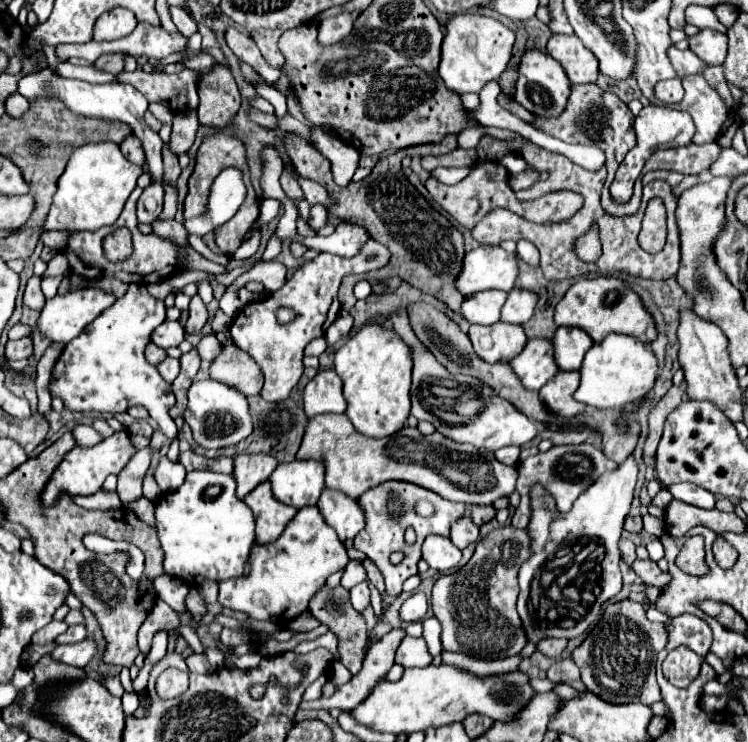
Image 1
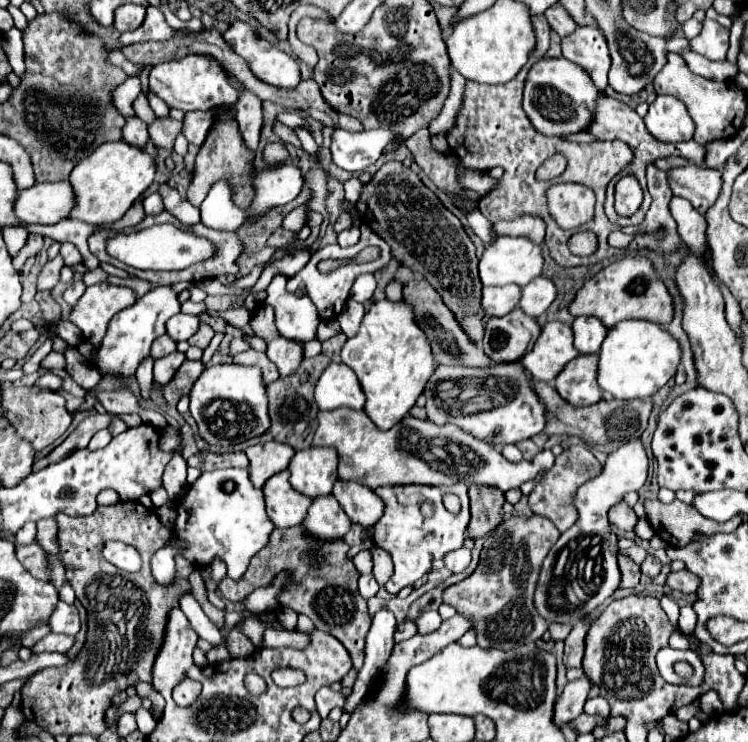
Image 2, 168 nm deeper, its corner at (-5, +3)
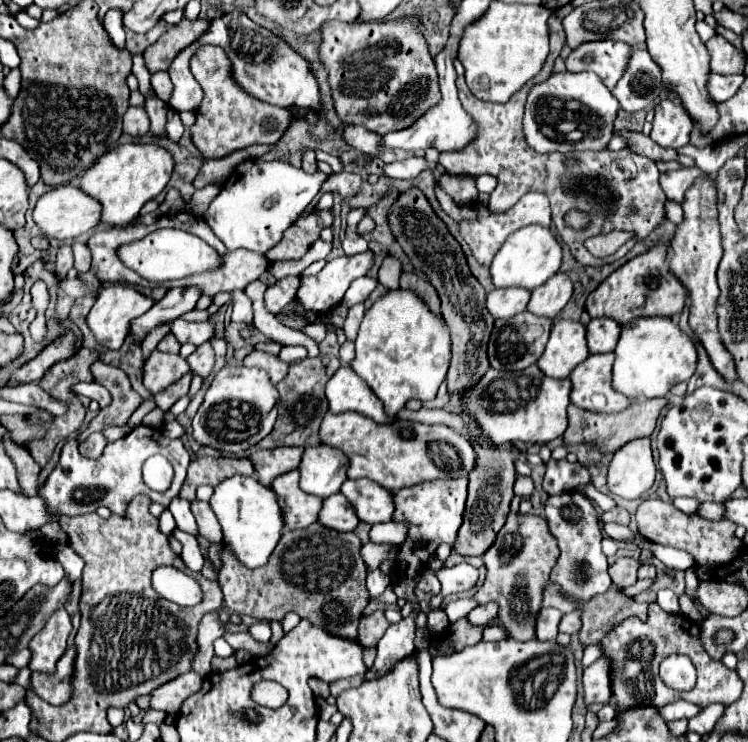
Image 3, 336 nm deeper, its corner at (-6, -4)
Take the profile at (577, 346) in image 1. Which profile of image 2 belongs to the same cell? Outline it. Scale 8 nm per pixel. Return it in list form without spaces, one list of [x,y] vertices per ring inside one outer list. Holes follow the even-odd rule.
[[[577,317],[573,321],[573,331],[575,347],[579,349],[579,353],[597,353],[607,335],[607,329],[597,317]]]

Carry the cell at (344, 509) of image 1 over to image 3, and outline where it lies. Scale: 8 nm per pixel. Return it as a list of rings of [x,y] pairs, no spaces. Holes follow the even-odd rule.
[[[346,480],[340,490],[350,504],[354,506],[354,512],[360,522],[366,524],[380,524],[390,522],[394,512],[392,492],[378,486],[372,480]]]

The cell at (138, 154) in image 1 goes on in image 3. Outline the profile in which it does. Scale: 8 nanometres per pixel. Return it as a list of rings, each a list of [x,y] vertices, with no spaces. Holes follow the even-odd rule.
[[[128,108],[124,114],[124,132],[130,136],[144,136],[148,134],[148,118],[146,118],[146,110],[144,108]]]

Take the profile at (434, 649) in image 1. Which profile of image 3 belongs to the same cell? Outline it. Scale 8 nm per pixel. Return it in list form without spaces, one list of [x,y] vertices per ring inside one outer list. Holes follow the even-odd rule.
[[[460,598],[460,600],[450,602],[450,604],[444,608],[444,612],[448,614],[448,620],[450,620],[450,622],[458,622],[458,620],[464,618],[474,606],[476,606],[476,602],[474,602],[472,598]]]

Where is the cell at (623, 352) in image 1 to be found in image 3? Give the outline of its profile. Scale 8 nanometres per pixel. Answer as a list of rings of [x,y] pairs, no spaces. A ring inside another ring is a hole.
[[[636,318],[634,322],[622,326],[622,334],[616,344],[614,356],[616,356],[612,366],[614,390],[634,402],[644,402],[650,398],[668,396],[672,386],[688,380],[696,370],[698,354],[692,338],[686,336],[672,320]]]

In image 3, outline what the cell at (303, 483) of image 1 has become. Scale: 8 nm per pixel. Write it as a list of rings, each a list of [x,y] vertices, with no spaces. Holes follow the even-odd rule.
[[[318,444],[306,448],[298,466],[300,488],[306,494],[328,498],[340,492],[340,486],[346,480],[346,466],[346,456],[332,446]]]

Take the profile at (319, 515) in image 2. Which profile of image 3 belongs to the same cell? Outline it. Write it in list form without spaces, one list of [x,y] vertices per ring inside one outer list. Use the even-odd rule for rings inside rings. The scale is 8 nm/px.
[[[332,494],[324,500],[318,522],[336,532],[352,532],[358,526],[358,518],[342,494]]]

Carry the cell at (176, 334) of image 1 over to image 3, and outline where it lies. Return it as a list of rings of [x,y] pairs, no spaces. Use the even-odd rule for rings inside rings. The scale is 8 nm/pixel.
[[[178,318],[170,324],[170,332],[176,336],[176,340],[180,344],[190,342],[190,344],[196,344],[196,346],[208,342],[214,336],[214,328],[212,328],[210,320],[206,320],[206,322],[186,322],[186,320]]]

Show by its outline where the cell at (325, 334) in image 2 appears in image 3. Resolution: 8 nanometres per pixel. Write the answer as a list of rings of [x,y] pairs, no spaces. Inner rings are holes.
[[[284,346],[279,353],[279,358],[285,362],[291,363],[296,360],[302,360],[308,355],[304,346]]]

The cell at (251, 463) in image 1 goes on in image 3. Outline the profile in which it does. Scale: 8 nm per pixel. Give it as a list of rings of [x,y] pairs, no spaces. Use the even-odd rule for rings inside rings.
[[[274,448],[274,450],[256,450],[248,458],[256,470],[258,482],[270,486],[270,482],[290,470],[298,468],[302,448]]]

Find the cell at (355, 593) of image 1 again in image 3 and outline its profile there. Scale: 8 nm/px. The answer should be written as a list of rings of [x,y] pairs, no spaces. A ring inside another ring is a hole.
[[[372,570],[372,572],[368,572],[366,588],[368,588],[370,598],[378,598],[378,596],[386,590],[386,586],[390,586],[388,574],[384,574],[382,570]]]

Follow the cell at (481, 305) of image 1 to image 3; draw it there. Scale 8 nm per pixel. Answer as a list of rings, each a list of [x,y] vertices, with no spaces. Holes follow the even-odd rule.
[[[492,290],[488,294],[488,310],[494,318],[510,318],[514,314],[520,314],[526,310],[526,304],[530,300],[530,290]]]

